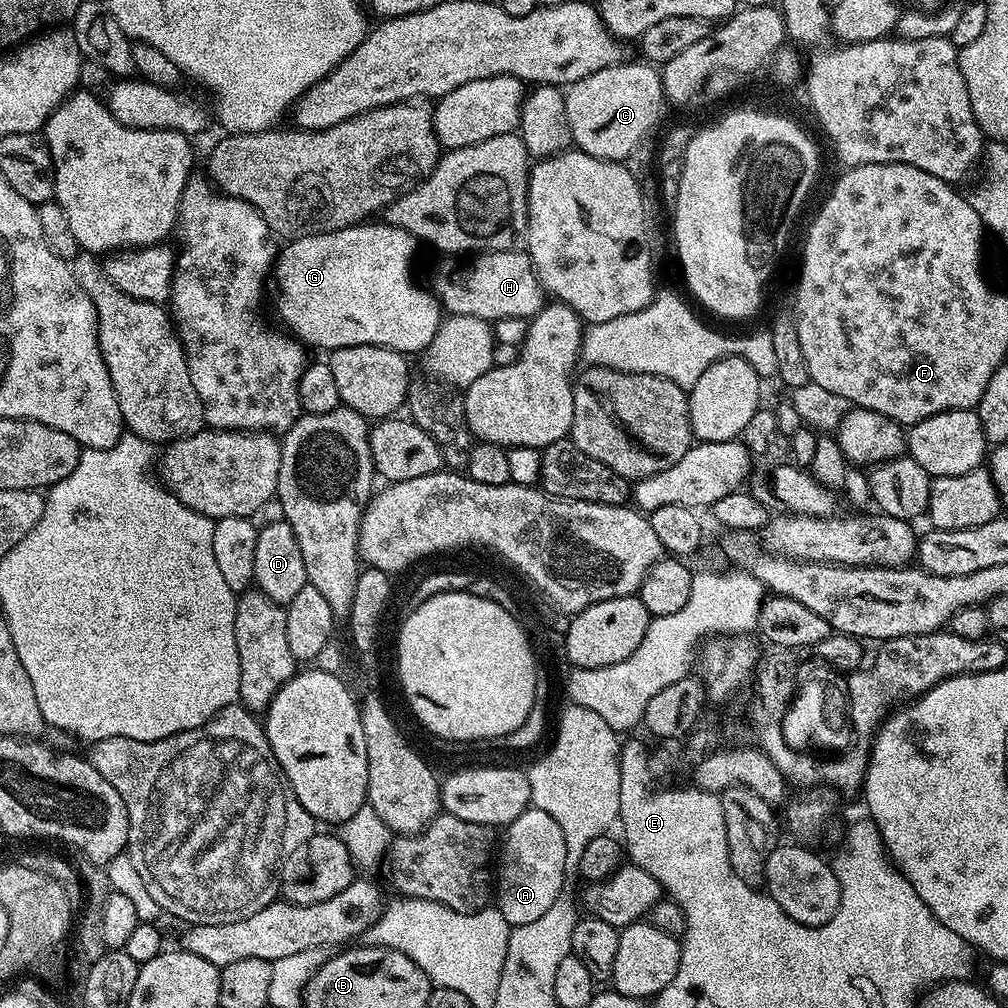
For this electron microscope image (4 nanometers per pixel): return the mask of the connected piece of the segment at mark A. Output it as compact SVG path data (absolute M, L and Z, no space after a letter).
M529 806L522 814L518 814L518 818L514 818L512 823L503 829L503 832L504 845L502 845L501 848L499 845L498 867L494 872L494 906L501 912L506 922L511 926L519 926L526 922L535 922L537 918L542 918L542 914L546 914L546 910L550 910L550 906L554 906L555 899L557 898L559 891L562 889L563 870L565 869L566 857L566 839L563 837L561 827L558 826L558 823L554 822L554 819L550 818L545 810L533 806Z

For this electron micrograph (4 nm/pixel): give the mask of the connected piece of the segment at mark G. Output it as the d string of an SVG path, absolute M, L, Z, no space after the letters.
M376 222L288 240L285 248L283 245L279 249L274 261L276 312L285 324L283 327L309 349L373 344L393 348L395 352L420 354L440 329L442 309L435 295L427 287L419 288L412 277L412 259L418 247L416 237L387 222L372 223Z

